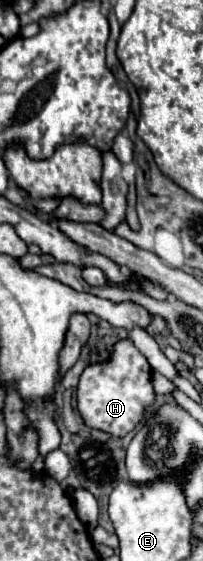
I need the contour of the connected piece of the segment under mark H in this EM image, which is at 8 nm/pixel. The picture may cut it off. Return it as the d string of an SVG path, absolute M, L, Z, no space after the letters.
M130 339L116 343L106 363L86 367L78 383L78 409L84 423L88 427L108 431L116 437L124 437L126 433L130 433L136 423L142 421L142 411L152 405L152 401L154 391L148 361Z

